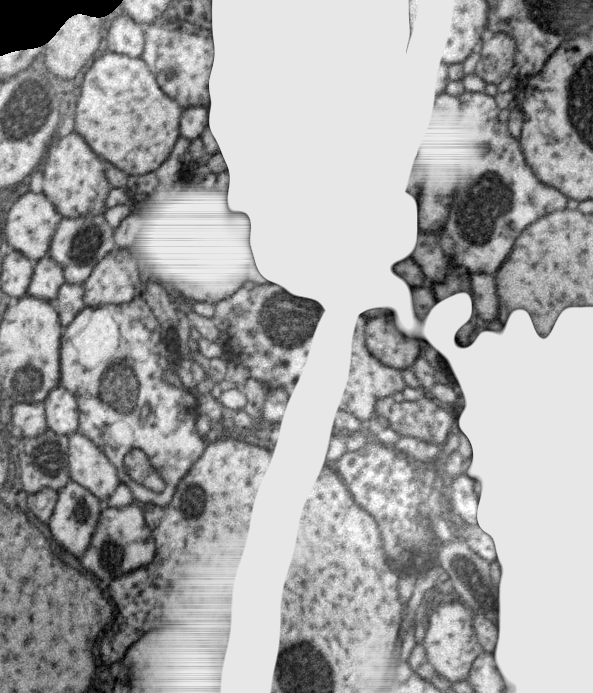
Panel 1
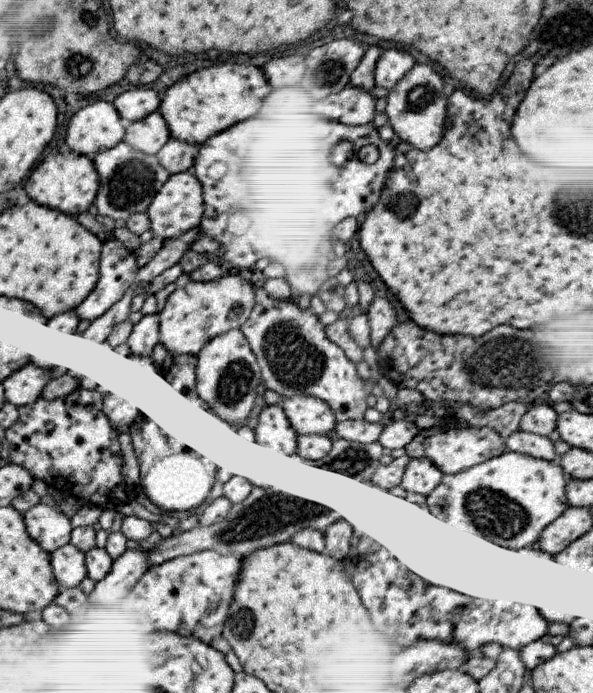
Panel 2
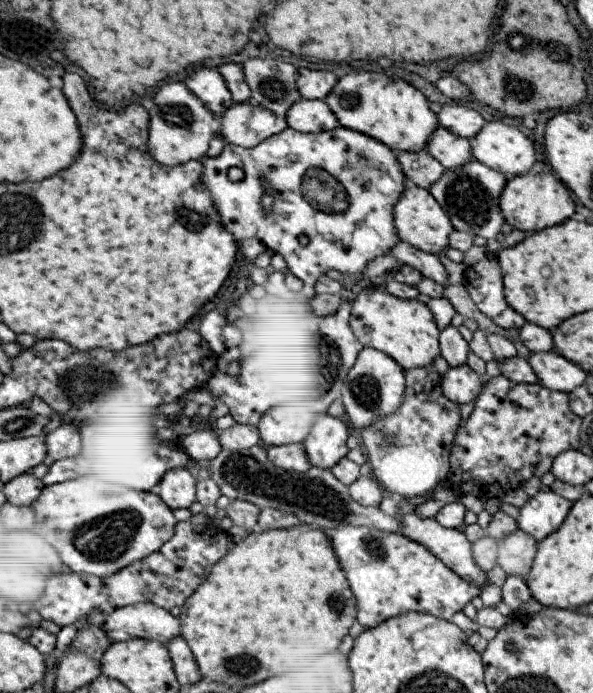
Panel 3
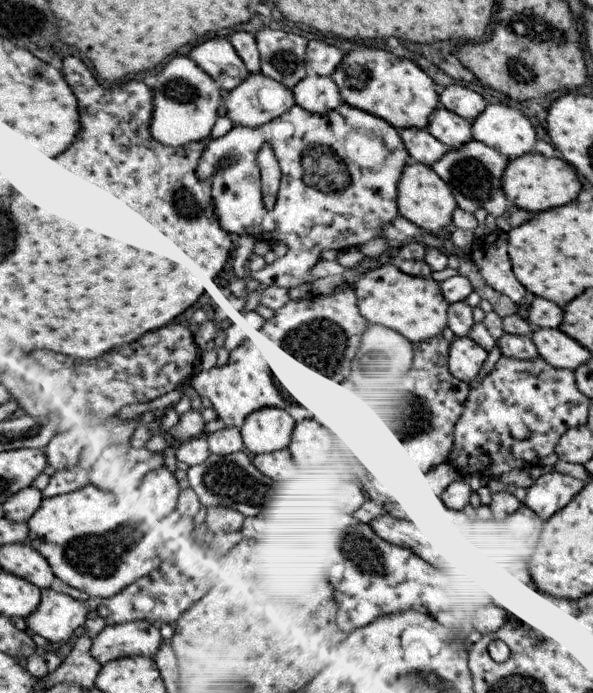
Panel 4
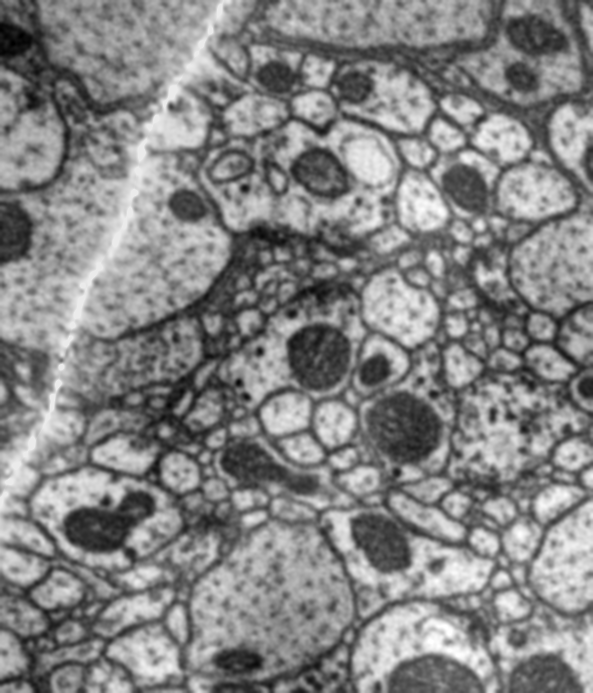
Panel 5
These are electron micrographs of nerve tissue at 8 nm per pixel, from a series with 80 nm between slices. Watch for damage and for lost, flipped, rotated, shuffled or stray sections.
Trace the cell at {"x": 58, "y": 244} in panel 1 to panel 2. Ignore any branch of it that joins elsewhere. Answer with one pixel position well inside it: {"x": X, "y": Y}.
{"x": 128, "y": 178}

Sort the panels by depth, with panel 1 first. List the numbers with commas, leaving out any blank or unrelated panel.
1, 5, 4, 3, 2

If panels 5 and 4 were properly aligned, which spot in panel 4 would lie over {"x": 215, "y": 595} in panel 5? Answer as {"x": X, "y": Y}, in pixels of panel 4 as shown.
{"x": 202, "y": 627}

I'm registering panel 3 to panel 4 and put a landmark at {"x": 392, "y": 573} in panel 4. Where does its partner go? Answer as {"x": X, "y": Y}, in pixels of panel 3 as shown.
{"x": 405, "y": 570}

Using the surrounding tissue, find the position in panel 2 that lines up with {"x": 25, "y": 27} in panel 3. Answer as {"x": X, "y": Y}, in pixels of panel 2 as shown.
{"x": 573, "y": 15}

